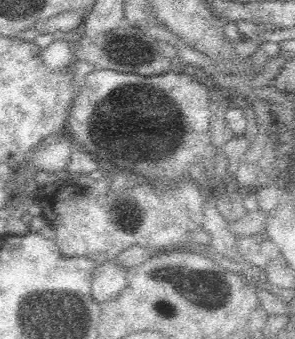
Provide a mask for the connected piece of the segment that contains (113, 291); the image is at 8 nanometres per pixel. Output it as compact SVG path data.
M105 260L97 266L93 278L93 300L107 302L121 294L127 286L127 270L117 260Z

